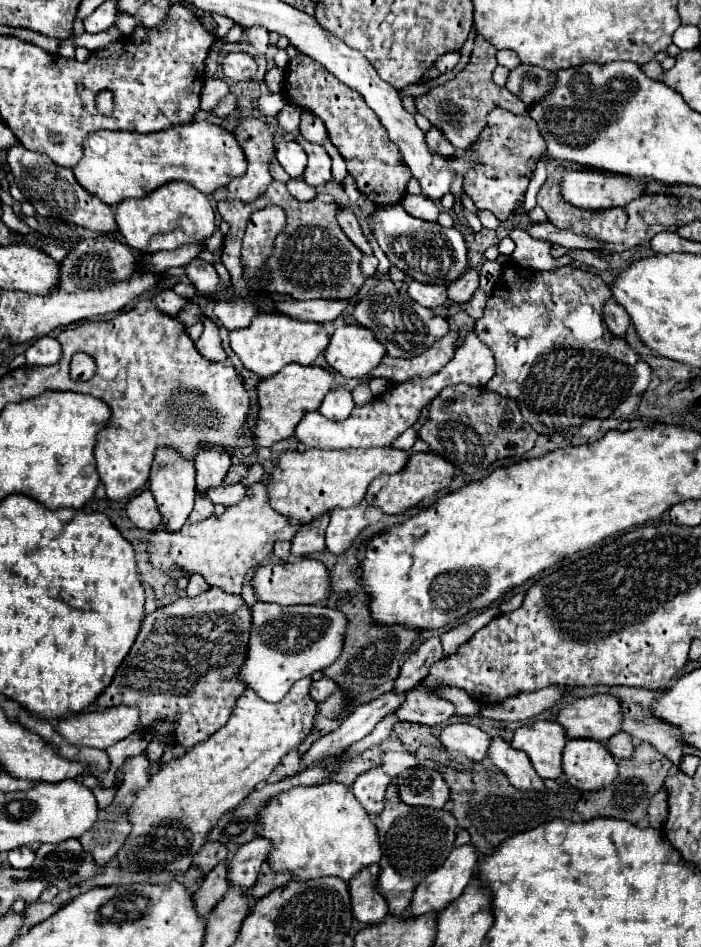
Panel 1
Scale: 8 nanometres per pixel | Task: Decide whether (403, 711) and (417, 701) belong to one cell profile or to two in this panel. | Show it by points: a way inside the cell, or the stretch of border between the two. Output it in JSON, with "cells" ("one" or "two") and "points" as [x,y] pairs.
{"cells":"one","points":[[409,706]]}

